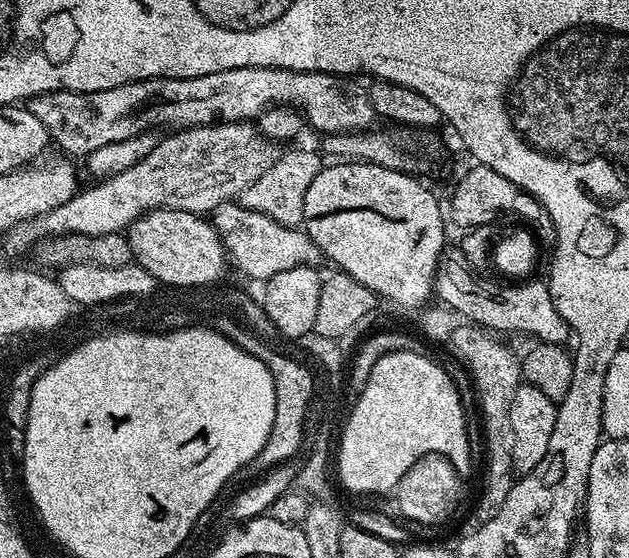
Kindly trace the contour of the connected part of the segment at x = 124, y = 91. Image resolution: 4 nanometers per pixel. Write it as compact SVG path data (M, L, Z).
M233 68L220 70L216 74L204 74L196 78L172 78L171 76L154 76L151 80L128 82L124 86L112 86L112 90L96 90L95 92L73 92L72 90L56 90L36 94L28 102L29 110L36 114L36 119L44 125L51 141L63 148L70 158L84 158L92 154L92 150L100 150L100 146L108 146L108 142L122 142L124 138L132 138L141 132L162 130L181 130L199 128L205 124L241 124L257 121L267 108L275 106L293 106L301 112L305 123L310 124L318 134L336 132L353 132L361 134L373 129L376 115L372 102L369 100L369 87L358 78L336 76L333 72L297 72L287 68Z

